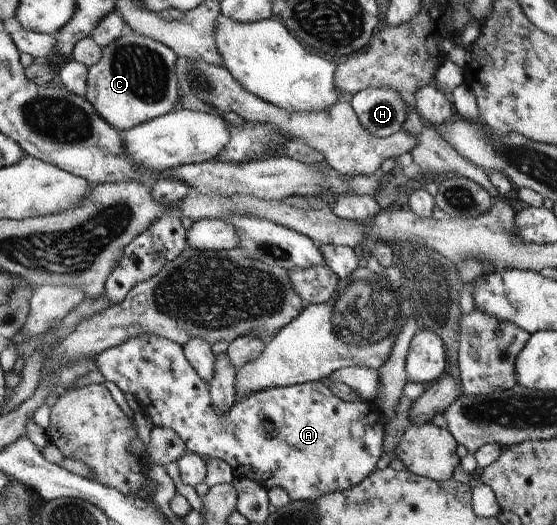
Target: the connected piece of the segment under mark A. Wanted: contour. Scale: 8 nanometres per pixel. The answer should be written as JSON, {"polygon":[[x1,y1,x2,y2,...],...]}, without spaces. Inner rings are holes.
{"polygon":[[143,332,102,351,94,362,107,381,134,395,142,407,141,411,152,419,155,426,176,431,189,452,203,458,205,455,221,458,231,466,235,476,255,480,266,490,282,487,292,500,317,500,357,485,375,471,376,463,384,453,385,423,378,409,367,402,340,398,319,381,273,386,237,396,233,405,220,414,214,408,211,384,187,361,182,346,169,338]]}

